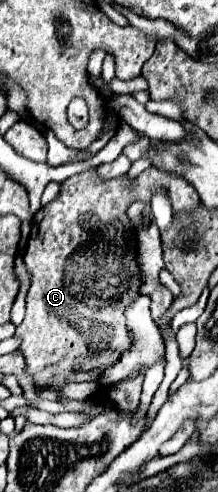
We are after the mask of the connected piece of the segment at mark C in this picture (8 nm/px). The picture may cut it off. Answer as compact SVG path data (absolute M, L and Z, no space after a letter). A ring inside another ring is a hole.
M147 168L139 178L129 180L127 176L119 176L113 180L97 178L95 170L77 174L67 178L61 184L61 194L51 204L43 206L31 220L31 234L25 252L25 264L31 272L31 288L27 294L27 314L17 328L21 336L19 350L27 360L27 370L33 376L37 386L63 386L69 372L85 368L111 368L121 354L129 348L131 338L123 324L123 312L127 304L137 298L141 286L137 254L135 254L135 238L131 232L131 222L125 214L127 206L135 200L149 202L155 188L163 186L169 192L173 212L193 212L199 206L199 196L189 182L175 174L151 174L153 168ZM127 184L133 184L133 190L125 190Z

